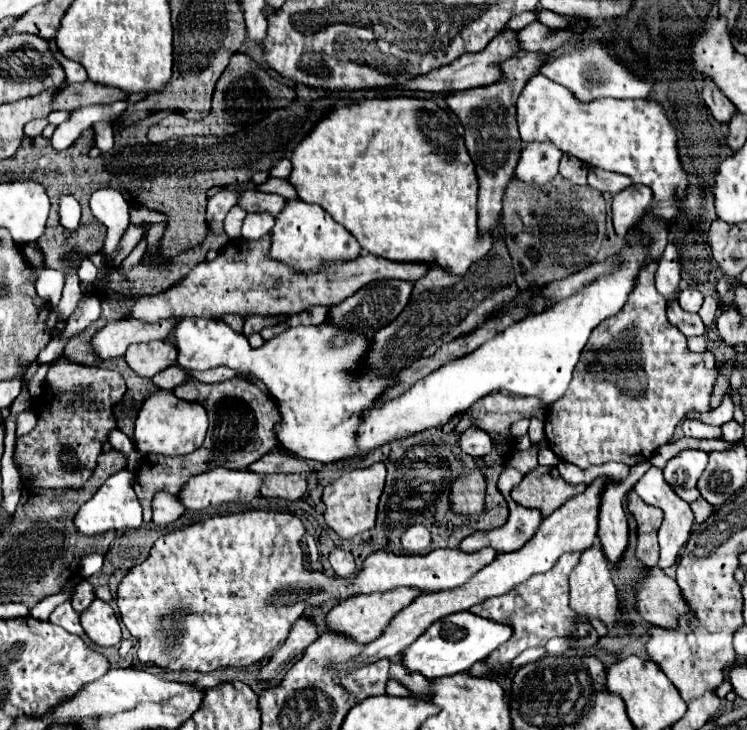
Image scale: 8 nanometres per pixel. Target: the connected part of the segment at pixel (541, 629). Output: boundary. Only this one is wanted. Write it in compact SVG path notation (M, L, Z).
M579 554L561 556L559 564L555 564L555 568L551 568L551 572L531 576L531 580L517 585L511 592L489 598L487 602L479 604L479 608L471 608L471 612L475 612L479 616L487 616L495 622L505 620L505 624L513 626L511 640L507 644L499 646L495 652L491 652L491 656L487 658L489 664L493 664L495 668L499 668L499 666L507 668L509 662L525 648L545 646L549 638L567 636L571 632L567 628L567 624L573 624L571 618L577 618L577 616L569 608L569 574L573 572L573 568L577 564L579 564Z

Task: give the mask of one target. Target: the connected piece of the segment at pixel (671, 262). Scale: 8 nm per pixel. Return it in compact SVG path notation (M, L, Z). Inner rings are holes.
M667 244L663 256L659 258L659 268L655 272L655 286L665 296L667 302L673 302L679 294L679 256L673 244Z

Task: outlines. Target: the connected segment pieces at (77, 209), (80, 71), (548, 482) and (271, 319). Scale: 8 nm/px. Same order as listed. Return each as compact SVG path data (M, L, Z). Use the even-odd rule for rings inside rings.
M63 196L59 214L61 214L61 224L67 230L75 230L79 226L79 218L81 218L81 206L73 196Z
M53 40L49 42L49 46L51 46L51 50L55 52L55 58L57 58L57 60L61 62L61 66L65 68L67 82L71 82L71 84L77 84L77 82L83 82L83 80L87 80L87 74L85 74L85 68L83 68L83 66L79 66L79 64L75 64L75 62L67 60L65 56L61 56L61 52L59 52L59 48L55 46L55 42L53 42Z
M537 466L533 472L525 474L519 486L511 490L511 498L527 508L537 508L541 516L549 516L563 500L583 492L587 484L567 484L557 468Z
M247 316L247 320L245 320L245 324L243 324L243 336L251 336L251 334L255 334L255 332L261 332L263 328L267 328L267 326L275 326L275 324L279 324L279 322L283 322L285 320L285 316Z

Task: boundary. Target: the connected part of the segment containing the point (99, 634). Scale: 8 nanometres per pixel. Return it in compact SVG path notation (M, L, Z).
M95 598L81 614L81 626L91 642L99 646L117 646L121 642L119 620L113 614L113 608L99 598Z

